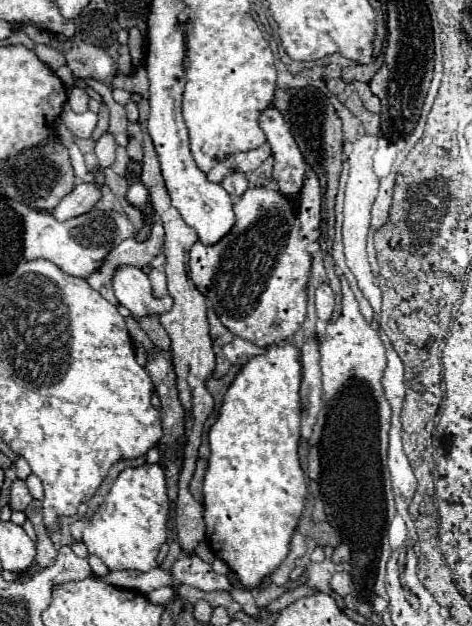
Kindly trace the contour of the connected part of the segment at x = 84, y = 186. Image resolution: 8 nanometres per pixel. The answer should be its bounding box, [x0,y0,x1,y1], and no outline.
[54,174,104,222]

